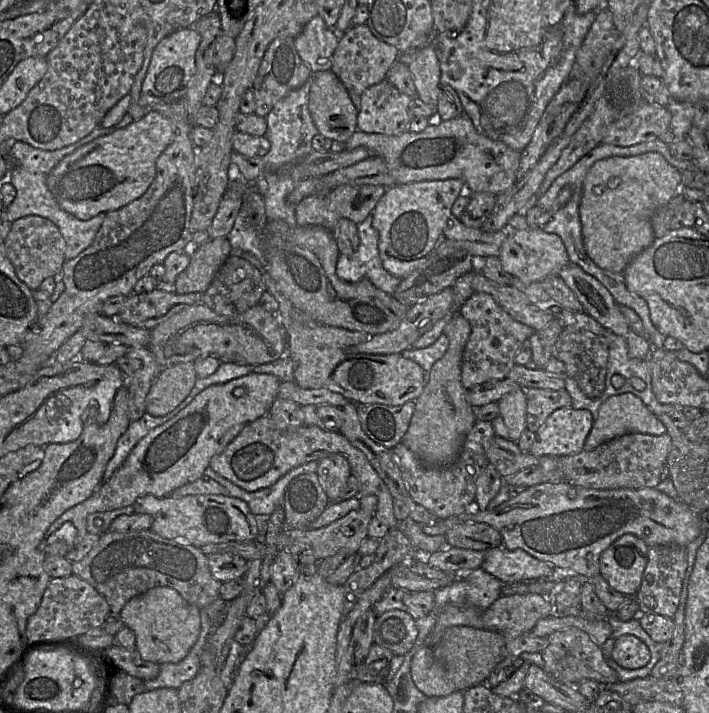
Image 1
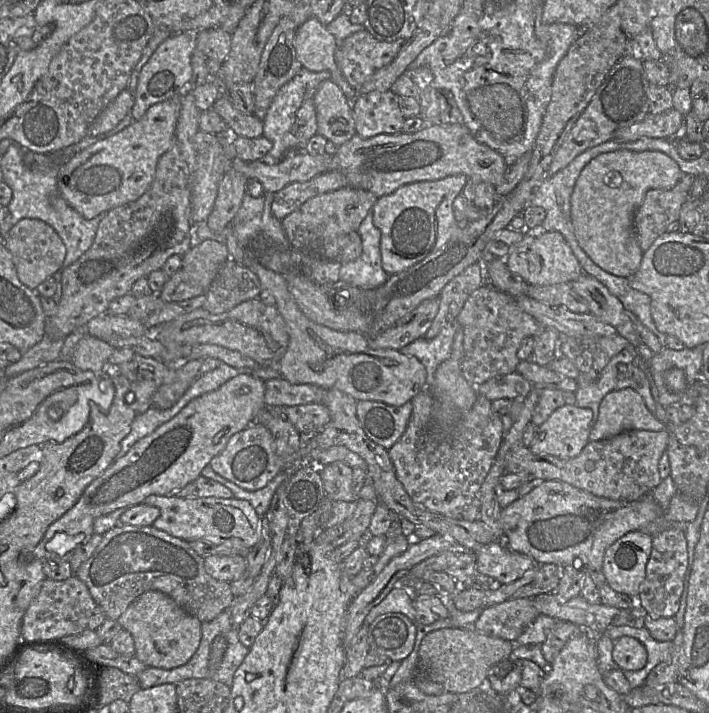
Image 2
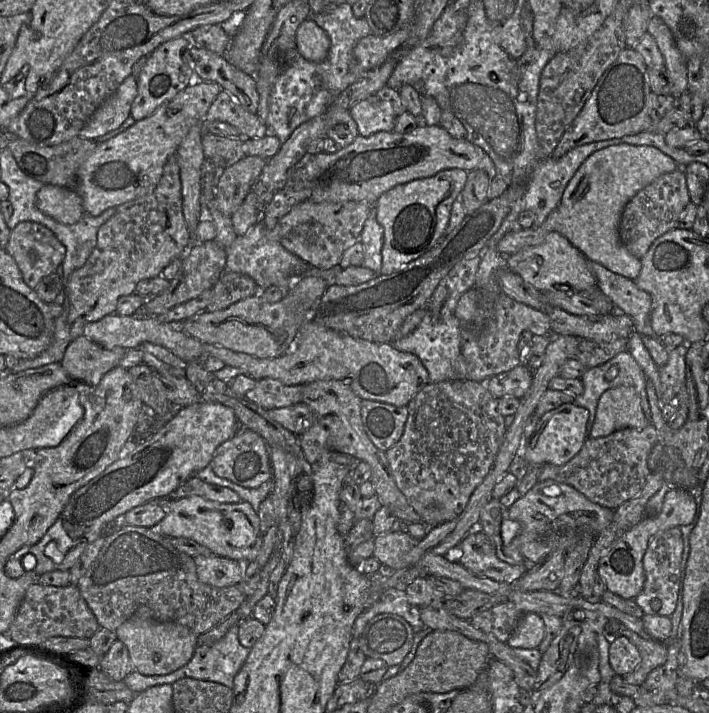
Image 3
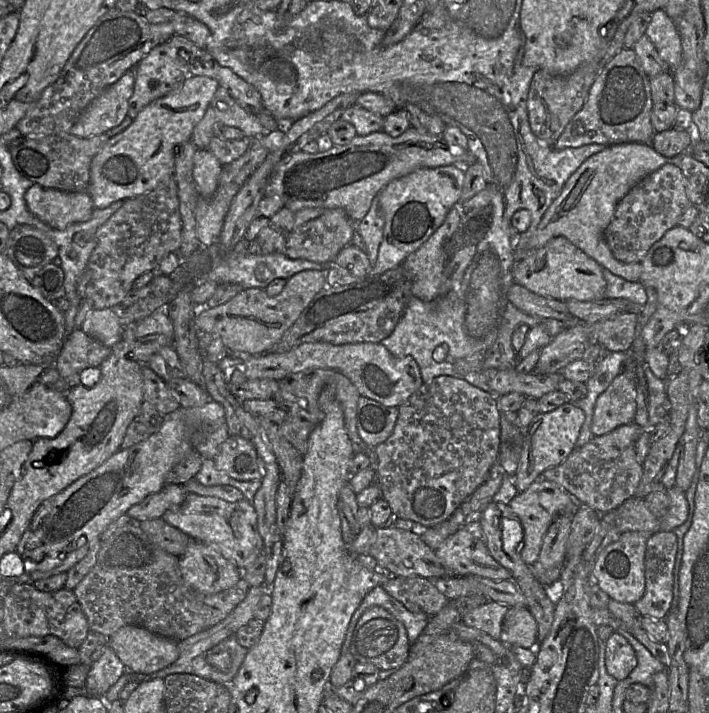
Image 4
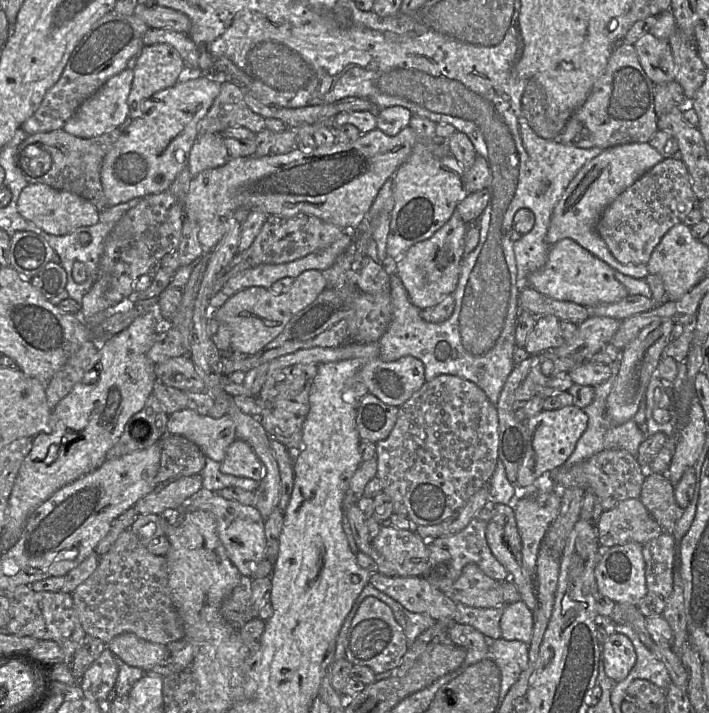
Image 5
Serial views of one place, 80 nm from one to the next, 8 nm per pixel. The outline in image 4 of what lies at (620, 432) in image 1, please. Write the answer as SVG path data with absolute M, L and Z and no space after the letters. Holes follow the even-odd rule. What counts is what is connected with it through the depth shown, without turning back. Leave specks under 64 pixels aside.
M631 355L627 367L597 399L592 418L592 433L603 436L634 422L637 411L636 361Z

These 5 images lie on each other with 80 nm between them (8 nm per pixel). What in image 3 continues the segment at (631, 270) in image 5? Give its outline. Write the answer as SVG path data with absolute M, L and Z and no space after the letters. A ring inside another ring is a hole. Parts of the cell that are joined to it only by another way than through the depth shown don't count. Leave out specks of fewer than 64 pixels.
M616 144L592 153L579 167L569 181L561 201L537 229L521 229L510 231L497 245L498 251L509 256L530 246L541 244L550 232L558 232L565 236L588 260L597 262L608 270L635 280L641 271L641 260L633 256L621 241L619 227L623 210L627 203L643 188L651 184L665 173L673 172L679 165L670 156L658 148L646 145Z

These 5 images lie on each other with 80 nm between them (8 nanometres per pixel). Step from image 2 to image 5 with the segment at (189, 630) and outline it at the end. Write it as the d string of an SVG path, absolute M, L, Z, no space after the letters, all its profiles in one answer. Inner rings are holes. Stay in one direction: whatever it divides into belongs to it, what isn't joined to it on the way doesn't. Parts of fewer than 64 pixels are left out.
M131 632L115 636L106 644L106 648L123 663L146 672L169 656L166 645L146 641Z

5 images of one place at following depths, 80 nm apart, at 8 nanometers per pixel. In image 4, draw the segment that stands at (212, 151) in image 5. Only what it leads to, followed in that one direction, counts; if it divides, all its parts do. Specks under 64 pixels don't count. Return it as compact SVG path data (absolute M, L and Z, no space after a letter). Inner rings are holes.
M197 149L193 157L193 179L199 194L211 198L219 184L223 165L209 149Z

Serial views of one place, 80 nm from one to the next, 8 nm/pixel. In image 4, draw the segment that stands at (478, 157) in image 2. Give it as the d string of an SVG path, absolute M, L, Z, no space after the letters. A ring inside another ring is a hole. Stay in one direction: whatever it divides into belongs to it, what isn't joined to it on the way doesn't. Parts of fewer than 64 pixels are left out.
M412 126L398 137L391 137L381 130L366 136L357 134L349 144L334 145L324 152L299 151L291 155L275 168L265 196L279 196L284 207L293 211L341 208L357 224L367 214L374 197L392 180L421 168L464 167L476 161L469 150L449 146L442 135L421 133Z

